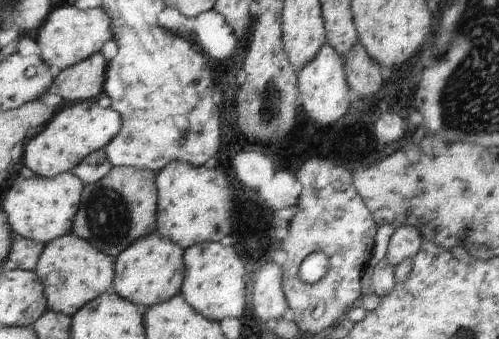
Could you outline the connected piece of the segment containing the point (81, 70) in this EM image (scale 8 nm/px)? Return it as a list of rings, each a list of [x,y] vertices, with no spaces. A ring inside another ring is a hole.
[[[95,54],[76,66],[62,70],[53,80],[48,93],[60,96],[66,103],[97,100],[104,94],[107,67],[104,55]]]

